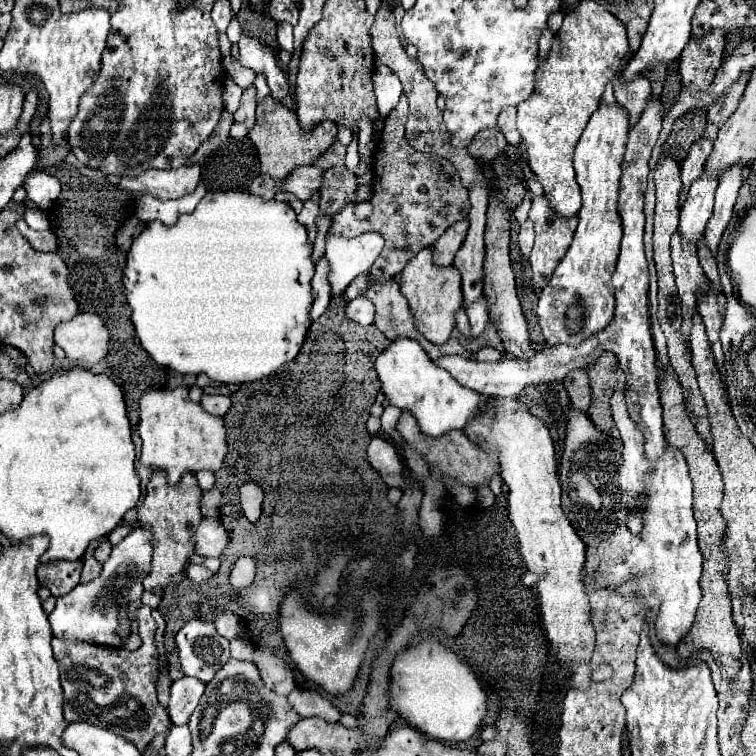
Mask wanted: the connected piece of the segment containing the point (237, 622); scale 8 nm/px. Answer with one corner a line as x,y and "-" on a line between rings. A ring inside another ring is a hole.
221,614
215,618
215,628
227,640
235,640
241,632
241,618
237,614

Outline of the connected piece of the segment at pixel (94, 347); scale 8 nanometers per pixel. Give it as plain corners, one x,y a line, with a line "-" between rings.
91,312
77,314
55,328
55,344
65,350
69,360
87,362
87,366
95,366
107,356
109,340
111,336
103,320

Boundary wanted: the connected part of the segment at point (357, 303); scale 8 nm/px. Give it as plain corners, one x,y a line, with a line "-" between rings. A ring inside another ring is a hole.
357,296
355,300
347,302
347,318
353,320
355,324
361,324
361,326
369,326
373,324
373,304
365,298
365,296

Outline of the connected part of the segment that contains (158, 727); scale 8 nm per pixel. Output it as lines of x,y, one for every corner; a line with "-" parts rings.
141,606
137,612
138,634
142,644
137,650
117,650
109,646
93,646
75,640
53,638
55,660
61,668
61,684
65,690
65,720
67,722
89,722
105,730
121,734
133,742
139,752
147,748
153,736
163,734
171,720
167,710
159,704
155,692
157,680
157,624
151,616
149,606

